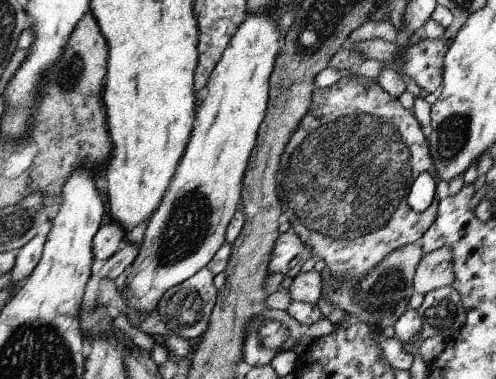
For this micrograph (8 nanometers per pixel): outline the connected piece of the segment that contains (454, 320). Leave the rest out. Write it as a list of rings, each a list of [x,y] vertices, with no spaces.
[[[453,285],[428,292],[418,312],[423,321],[423,340],[429,336],[441,336],[445,340],[454,339],[466,320],[463,301]]]

